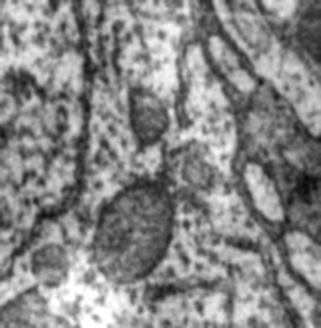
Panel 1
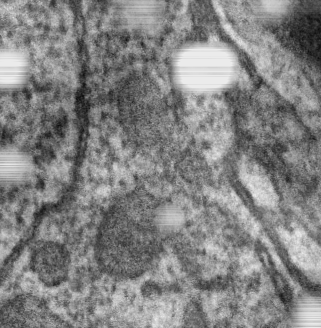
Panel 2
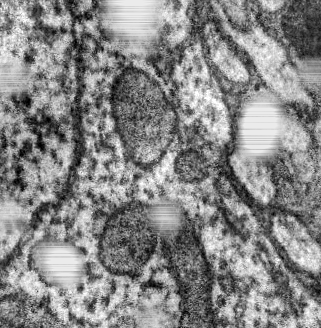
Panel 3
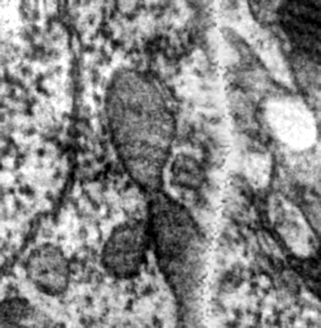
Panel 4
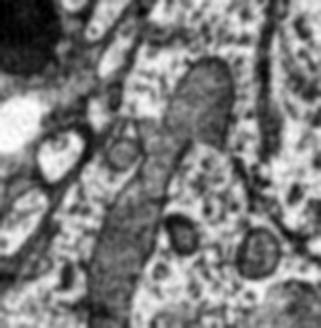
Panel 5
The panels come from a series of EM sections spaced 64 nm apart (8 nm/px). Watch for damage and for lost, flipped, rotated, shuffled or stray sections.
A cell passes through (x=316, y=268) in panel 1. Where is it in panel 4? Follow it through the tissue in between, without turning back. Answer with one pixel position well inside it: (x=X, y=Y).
(x=288, y=221)

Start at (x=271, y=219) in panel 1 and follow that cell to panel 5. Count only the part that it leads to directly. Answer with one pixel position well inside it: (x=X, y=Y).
(x=56, y=157)

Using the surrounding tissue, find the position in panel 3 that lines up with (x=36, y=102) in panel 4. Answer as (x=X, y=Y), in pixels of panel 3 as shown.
(x=36, y=93)

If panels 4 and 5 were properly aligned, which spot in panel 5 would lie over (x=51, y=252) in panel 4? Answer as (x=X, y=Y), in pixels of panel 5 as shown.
(x=254, y=237)

